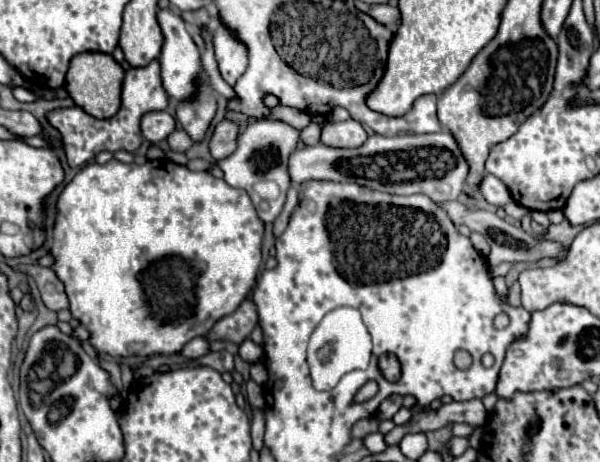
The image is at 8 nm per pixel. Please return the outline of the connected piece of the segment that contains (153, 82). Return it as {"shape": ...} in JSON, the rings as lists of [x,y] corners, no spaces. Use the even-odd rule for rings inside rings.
{"shape":[[[153,59],[147,67],[131,67],[127,71],[125,83],[123,83],[123,103],[121,103],[119,113],[113,115],[111,119],[95,119],[87,115],[81,107],[71,107],[71,109],[57,109],[49,113],[49,121],[61,133],[63,147],[67,153],[67,163],[71,167],[81,167],[101,151],[115,153],[123,149],[123,151],[133,153],[143,141],[141,129],[139,129],[141,117],[149,111],[161,111],[165,107],[167,107],[167,93],[161,85],[159,61]]]}

